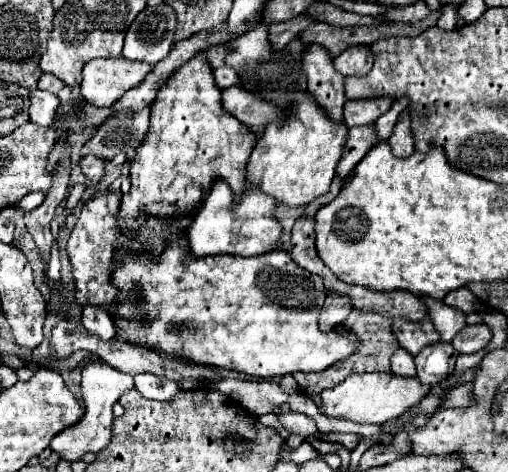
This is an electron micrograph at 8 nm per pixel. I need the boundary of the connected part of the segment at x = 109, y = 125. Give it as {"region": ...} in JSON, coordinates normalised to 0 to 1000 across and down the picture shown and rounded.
{"region":[[[293,225],[270,237],[266,246],[238,242],[230,250],[215,250],[211,258],[203,258],[187,292],[179,292],[159,314],[159,335],[183,326],[191,335],[219,339],[234,322],[274,314],[289,284],[289,271],[293,271]]]}

